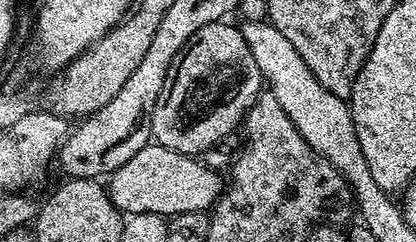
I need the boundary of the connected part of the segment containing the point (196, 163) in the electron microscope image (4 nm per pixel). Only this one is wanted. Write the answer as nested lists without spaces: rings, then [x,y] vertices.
[[[148,142],[133,154],[133,158],[129,158],[129,162],[125,162],[125,166],[111,173],[106,189],[113,206],[120,213],[157,214],[170,218],[177,214],[214,209],[216,200],[225,191],[225,180],[220,173],[205,167],[202,159]]]

